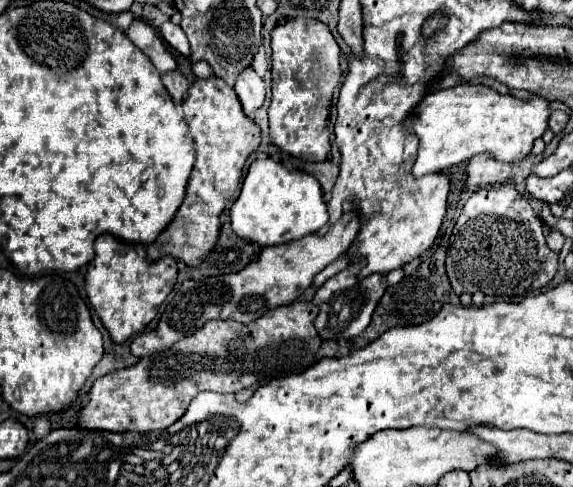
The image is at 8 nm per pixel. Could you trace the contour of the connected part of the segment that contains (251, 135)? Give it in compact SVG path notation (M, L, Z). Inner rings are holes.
M216 76L196 80L182 102L182 110L190 136L196 142L196 164L178 214L156 238L156 242L146 248L146 256L148 260L172 256L174 260L196 268L216 246L220 234L220 214L240 184L246 158L260 146L260 128L242 112L234 88Z

